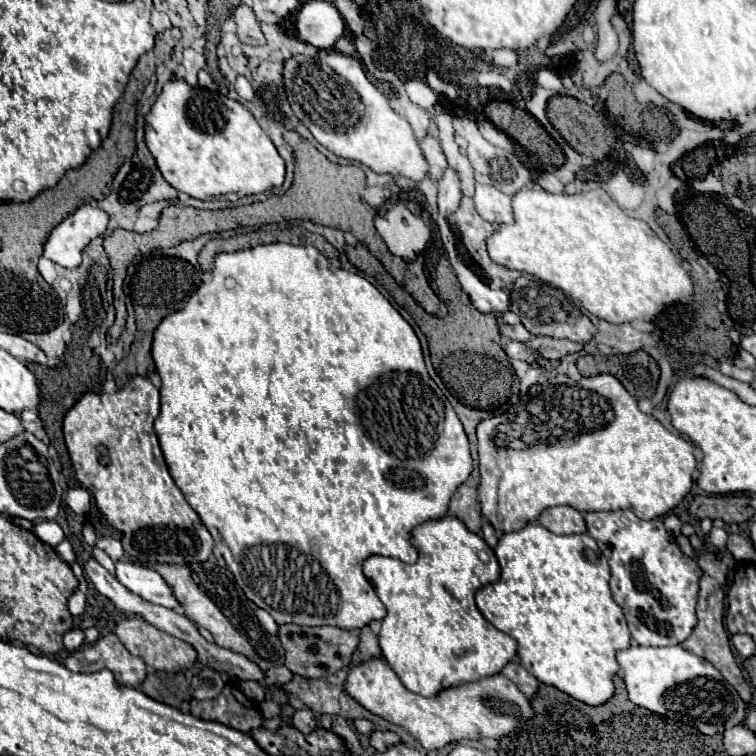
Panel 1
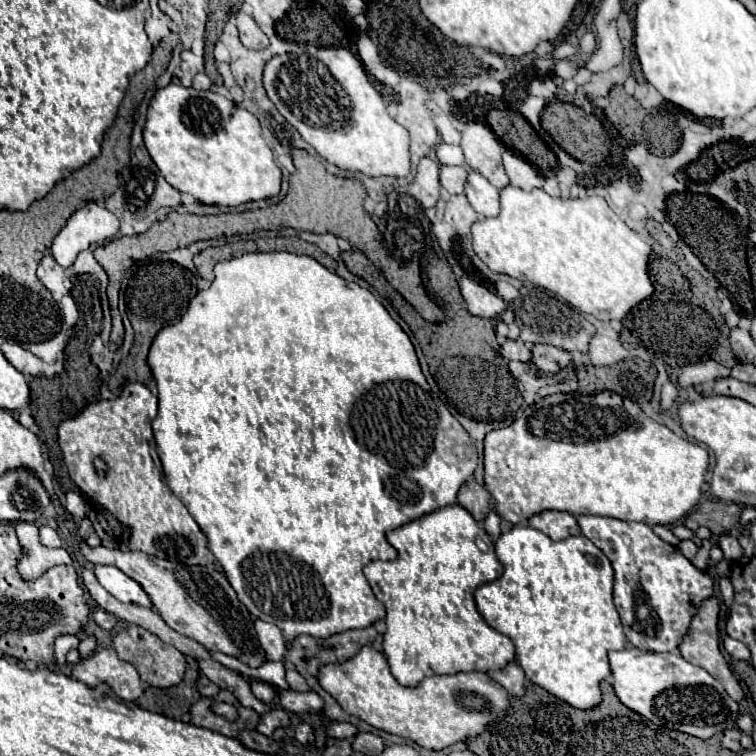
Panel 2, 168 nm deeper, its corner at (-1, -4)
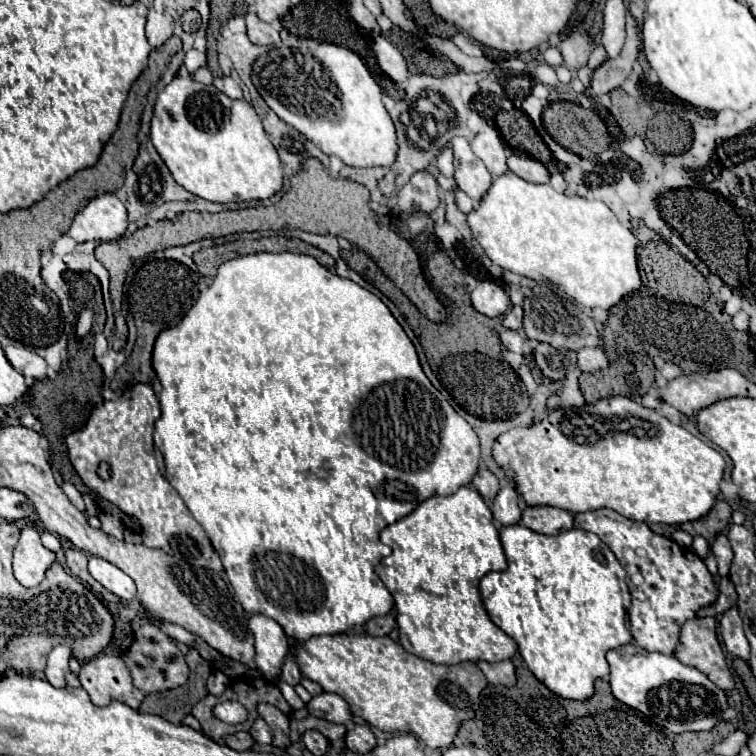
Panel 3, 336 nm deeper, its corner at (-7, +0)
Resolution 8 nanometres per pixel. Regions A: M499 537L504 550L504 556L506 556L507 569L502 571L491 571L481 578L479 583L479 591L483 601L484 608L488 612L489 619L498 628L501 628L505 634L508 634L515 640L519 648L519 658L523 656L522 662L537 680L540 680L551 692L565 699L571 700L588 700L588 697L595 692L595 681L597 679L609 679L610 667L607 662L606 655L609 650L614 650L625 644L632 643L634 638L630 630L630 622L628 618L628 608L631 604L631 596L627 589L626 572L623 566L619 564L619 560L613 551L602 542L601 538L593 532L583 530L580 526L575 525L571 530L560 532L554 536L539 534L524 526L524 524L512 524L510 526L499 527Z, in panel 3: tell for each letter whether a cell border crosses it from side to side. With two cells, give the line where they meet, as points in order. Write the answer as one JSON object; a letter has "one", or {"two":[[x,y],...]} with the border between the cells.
{"A":"one"}

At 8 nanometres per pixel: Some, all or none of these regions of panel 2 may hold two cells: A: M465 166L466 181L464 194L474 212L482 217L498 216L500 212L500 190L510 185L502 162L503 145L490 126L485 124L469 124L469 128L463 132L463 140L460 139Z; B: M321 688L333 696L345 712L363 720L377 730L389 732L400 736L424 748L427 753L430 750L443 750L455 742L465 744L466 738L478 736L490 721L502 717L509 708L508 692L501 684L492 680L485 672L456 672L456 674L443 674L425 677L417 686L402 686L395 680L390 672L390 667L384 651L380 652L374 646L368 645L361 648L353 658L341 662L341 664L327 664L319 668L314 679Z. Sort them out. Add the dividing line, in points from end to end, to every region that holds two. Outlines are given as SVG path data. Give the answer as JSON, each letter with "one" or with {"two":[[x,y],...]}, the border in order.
{"A":{"two":[[466,167],[472,167],[478,171],[499,191]]},"B":"one"}

